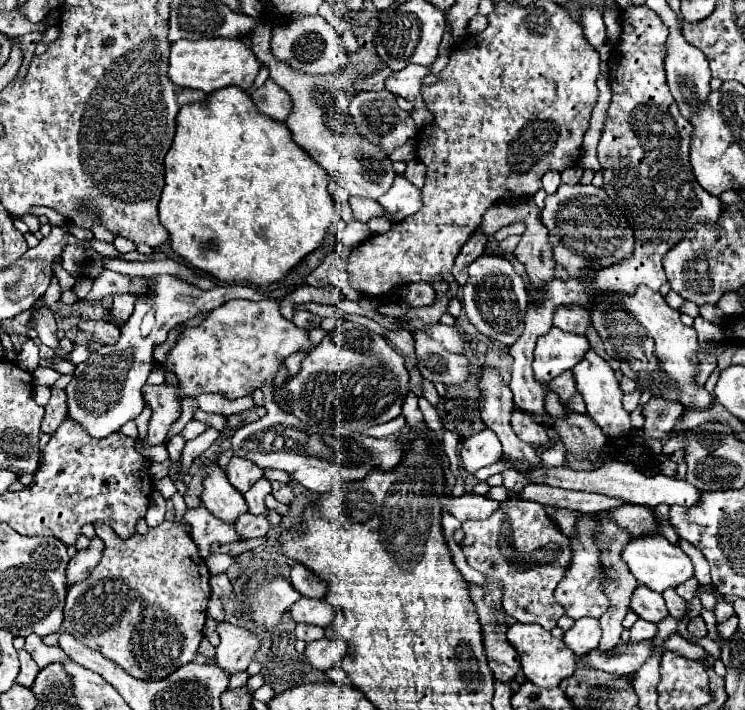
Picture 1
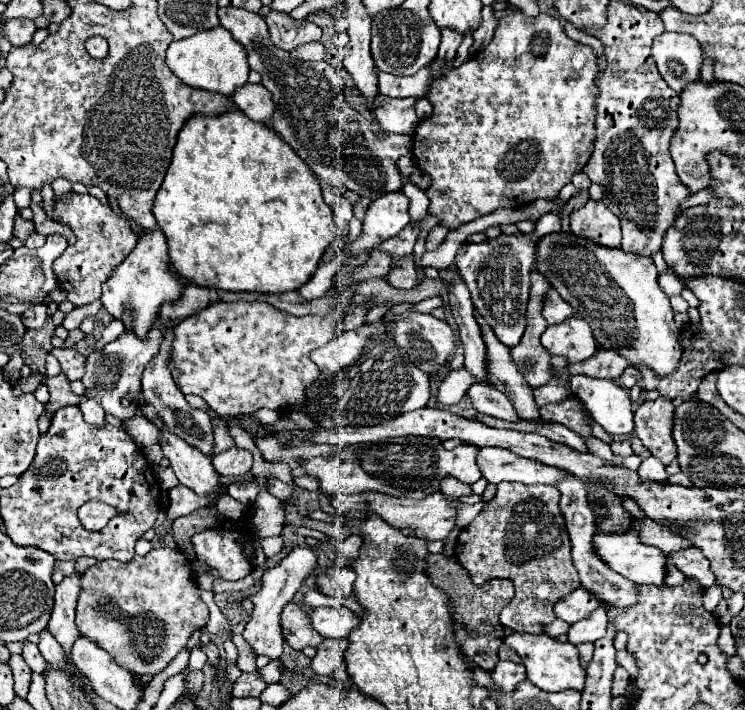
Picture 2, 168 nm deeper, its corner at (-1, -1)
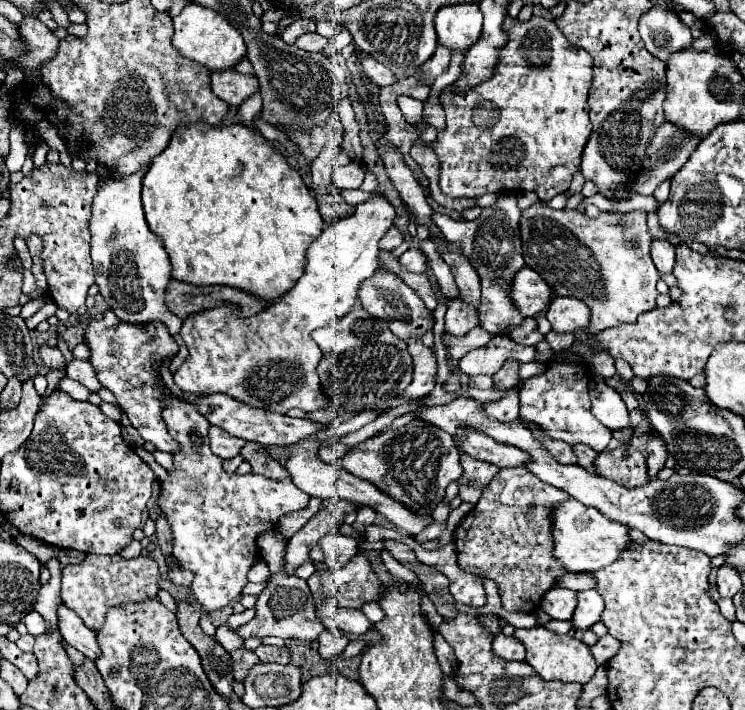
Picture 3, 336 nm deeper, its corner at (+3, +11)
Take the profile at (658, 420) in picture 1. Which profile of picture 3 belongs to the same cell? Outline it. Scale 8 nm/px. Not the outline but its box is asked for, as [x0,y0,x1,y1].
[646,430,668,478]

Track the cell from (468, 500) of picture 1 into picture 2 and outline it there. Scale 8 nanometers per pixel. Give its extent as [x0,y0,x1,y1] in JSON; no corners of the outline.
[328,492,460,542]

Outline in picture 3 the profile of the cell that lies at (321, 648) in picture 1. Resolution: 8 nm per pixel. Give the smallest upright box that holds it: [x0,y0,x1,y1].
[318,630,350,658]

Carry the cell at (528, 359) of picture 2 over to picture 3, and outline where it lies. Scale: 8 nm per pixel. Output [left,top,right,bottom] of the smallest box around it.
[494,360,520,390]

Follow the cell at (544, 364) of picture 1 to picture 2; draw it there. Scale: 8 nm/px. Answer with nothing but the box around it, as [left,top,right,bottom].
[542,316,598,362]

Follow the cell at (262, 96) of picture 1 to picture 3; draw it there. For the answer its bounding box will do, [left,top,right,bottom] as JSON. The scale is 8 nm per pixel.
[212,70,260,106]

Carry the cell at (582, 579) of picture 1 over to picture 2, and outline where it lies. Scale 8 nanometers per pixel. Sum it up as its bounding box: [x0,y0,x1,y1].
[554,588,600,624]

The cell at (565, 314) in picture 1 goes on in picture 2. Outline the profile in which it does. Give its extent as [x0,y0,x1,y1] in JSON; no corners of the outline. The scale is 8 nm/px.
[542,288,574,324]

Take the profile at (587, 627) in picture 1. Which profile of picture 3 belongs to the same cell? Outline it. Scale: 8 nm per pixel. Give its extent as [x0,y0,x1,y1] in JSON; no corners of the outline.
[572,590,604,630]

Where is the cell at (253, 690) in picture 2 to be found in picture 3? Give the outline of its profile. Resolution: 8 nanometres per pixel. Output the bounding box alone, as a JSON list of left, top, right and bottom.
[230,648,258,682]

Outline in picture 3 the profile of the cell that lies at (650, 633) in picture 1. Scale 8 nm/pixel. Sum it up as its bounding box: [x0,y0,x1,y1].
[590,634,621,665]

